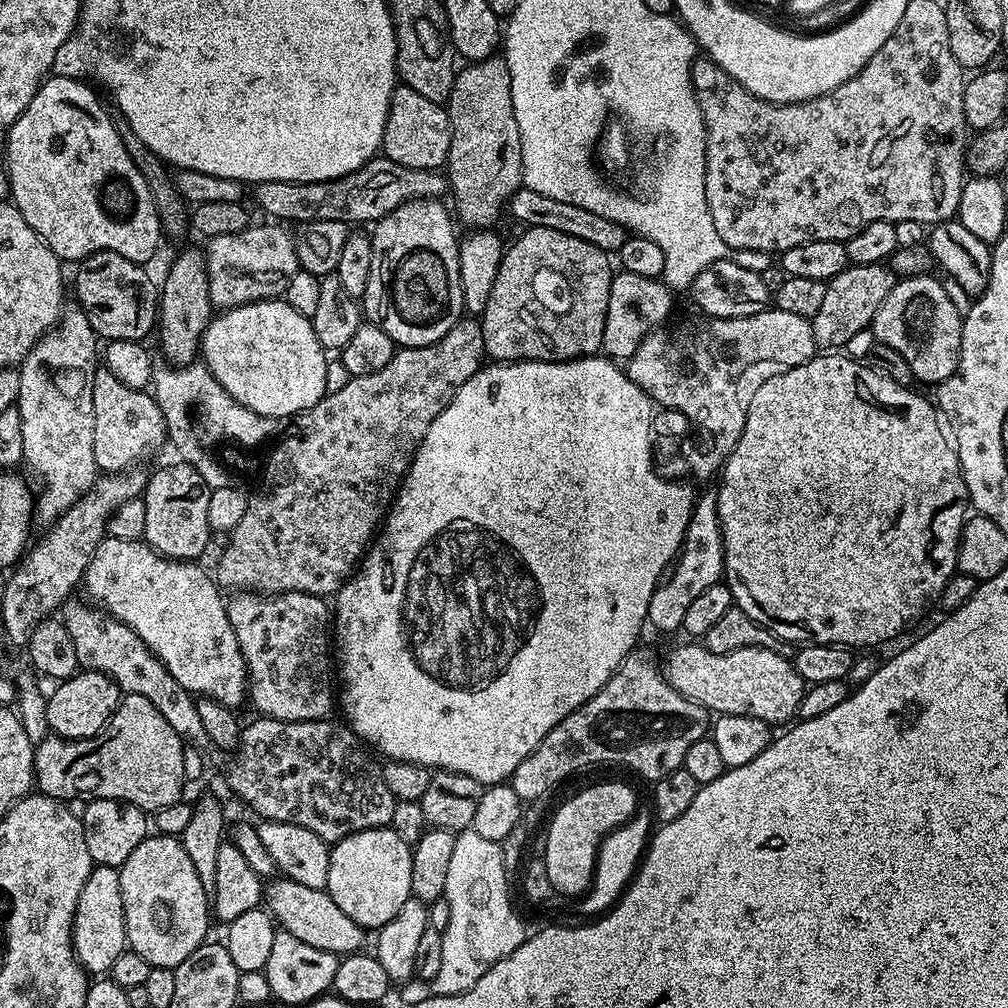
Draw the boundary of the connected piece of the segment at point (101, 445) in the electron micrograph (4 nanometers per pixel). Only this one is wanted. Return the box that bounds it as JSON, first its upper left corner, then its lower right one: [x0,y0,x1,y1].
[92,366,166,473]

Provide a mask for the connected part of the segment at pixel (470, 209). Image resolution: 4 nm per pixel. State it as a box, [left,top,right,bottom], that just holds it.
[446,55,524,230]

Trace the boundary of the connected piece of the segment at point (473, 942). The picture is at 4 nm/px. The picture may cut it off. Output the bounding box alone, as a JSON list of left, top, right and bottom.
[430,830,526,996]

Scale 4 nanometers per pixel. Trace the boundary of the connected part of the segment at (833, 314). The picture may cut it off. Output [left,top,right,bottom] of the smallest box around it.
[811,264,897,350]

